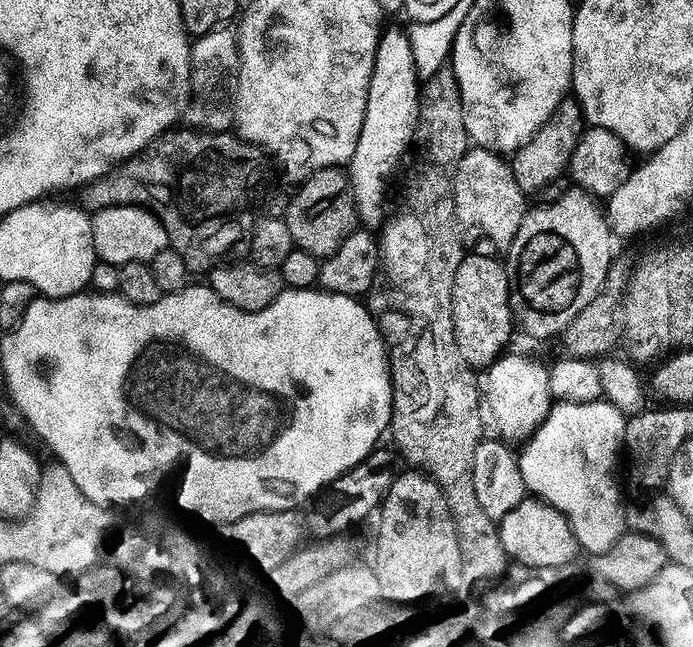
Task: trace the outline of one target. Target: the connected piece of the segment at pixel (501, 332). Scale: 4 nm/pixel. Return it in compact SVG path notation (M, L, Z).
M480 252L474 253L473 256L472 253L466 254L462 258L462 262L458 266L458 274L454 274L452 321L458 350L473 370L486 370L509 347L507 344L512 332L514 333L514 321L508 297L508 269L501 261L499 264L494 257L483 256Z

